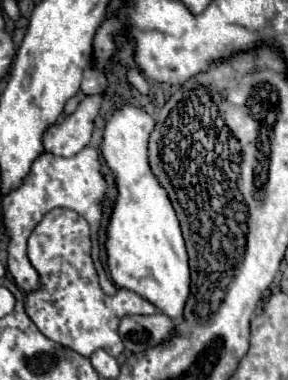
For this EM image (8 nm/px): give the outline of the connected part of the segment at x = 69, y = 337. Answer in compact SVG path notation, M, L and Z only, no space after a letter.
M53 209L35 227L27 243L27 257L39 273L39 289L27 295L25 311L31 321L49 339L63 347L91 357L93 351L105 349L117 357L123 351L119 339L119 321L125 315L153 315L157 307L133 291L119 289L115 295L105 295L99 287L97 271L91 261L91 239L87 221L71 209Z

